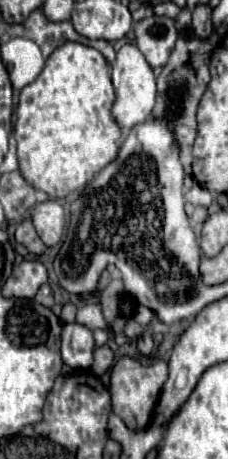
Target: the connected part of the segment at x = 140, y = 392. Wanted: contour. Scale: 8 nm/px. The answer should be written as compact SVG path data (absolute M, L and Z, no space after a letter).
M121 357L111 369L109 393L111 393L111 401L113 401L113 413L119 415L127 427L143 429L151 419L153 407L159 399L159 391L161 391L161 385L165 383L165 379L167 379L167 363L165 361L157 359L145 367L133 357Z

